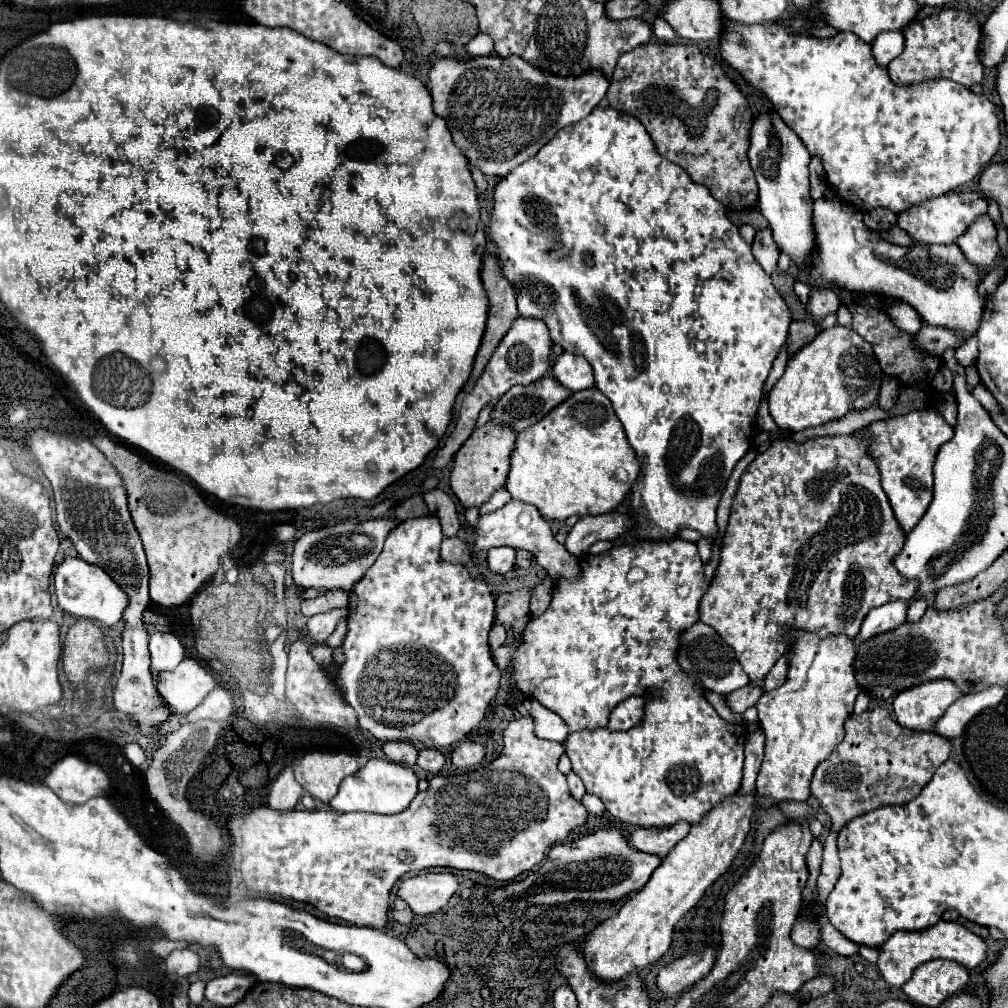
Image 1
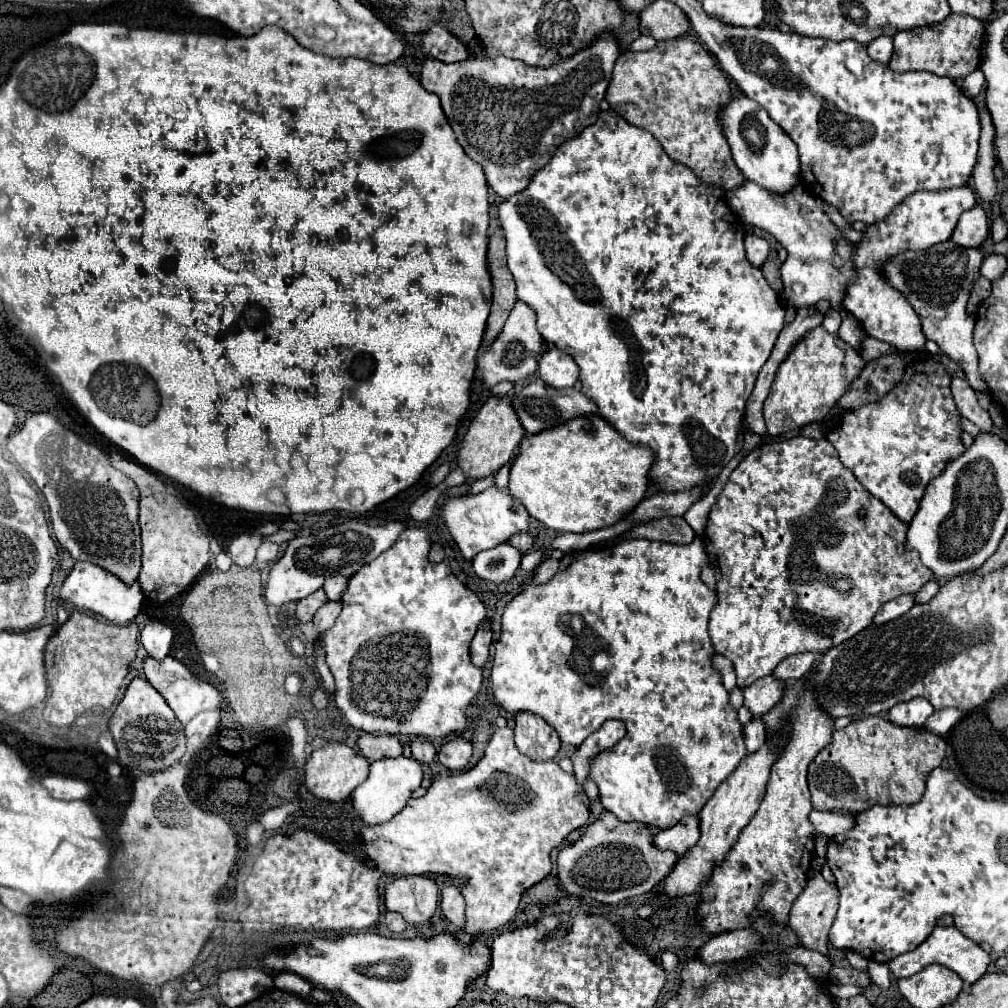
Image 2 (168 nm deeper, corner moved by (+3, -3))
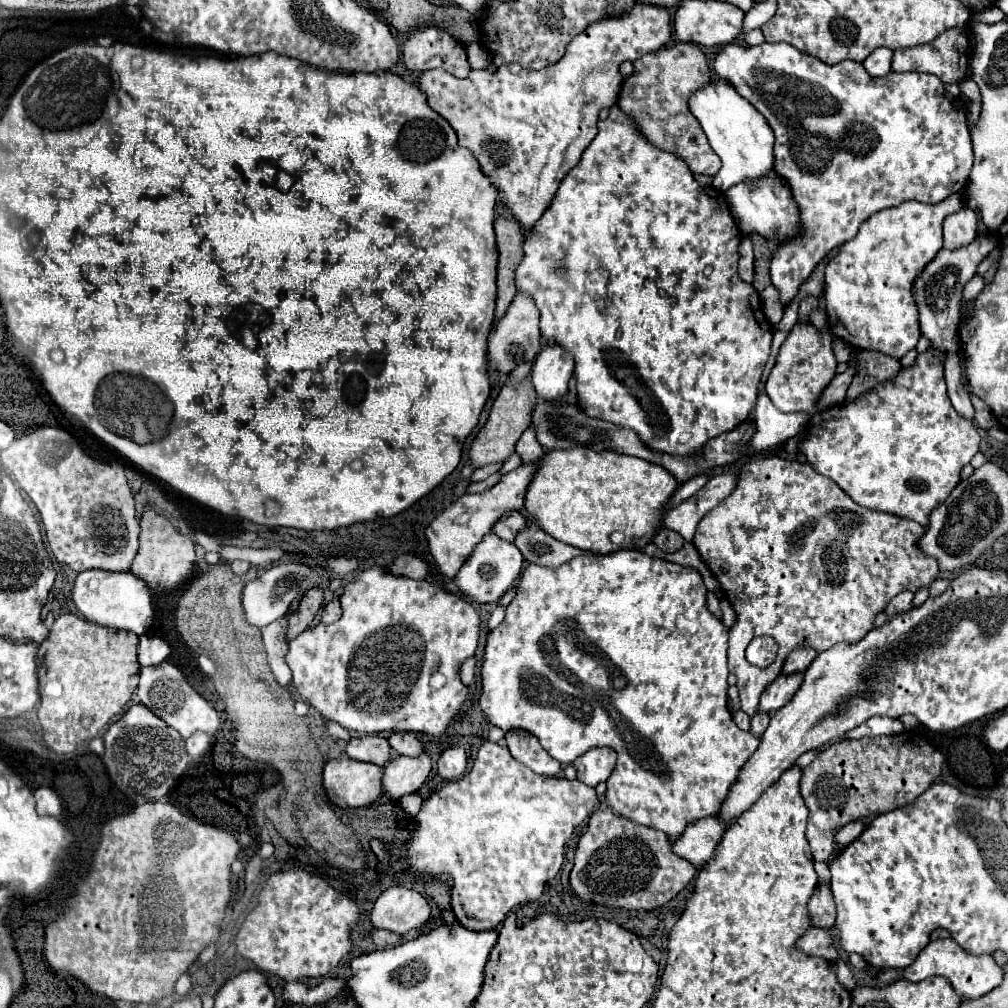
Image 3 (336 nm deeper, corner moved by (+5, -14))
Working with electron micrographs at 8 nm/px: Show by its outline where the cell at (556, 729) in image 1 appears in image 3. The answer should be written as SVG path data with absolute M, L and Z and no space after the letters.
M510 730L506 732L506 742L510 754L528 766L536 774L546 774L546 776L556 776L562 772L562 764L556 762L538 742L536 736L524 732L524 730Z

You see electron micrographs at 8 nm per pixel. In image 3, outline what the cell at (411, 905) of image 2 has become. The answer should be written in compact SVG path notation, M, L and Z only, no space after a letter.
M390 886L384 890L370 914L376 928L392 930L396 934L408 934L410 930L422 928L430 918L428 900L416 890L404 886Z

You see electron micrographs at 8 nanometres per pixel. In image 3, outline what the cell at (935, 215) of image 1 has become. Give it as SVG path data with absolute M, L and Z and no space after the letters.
M962 194L938 204L904 202L872 214L856 238L844 242L826 266L826 312L832 334L860 350L878 350L902 358L920 340L918 310L912 298L912 280L942 248L942 224L948 214L962 210Z

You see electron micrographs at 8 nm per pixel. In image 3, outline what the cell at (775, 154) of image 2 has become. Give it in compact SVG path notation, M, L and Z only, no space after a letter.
M714 78L706 88L698 90L690 98L690 110L698 118L704 134L708 136L712 150L722 160L722 168L712 182L714 188L724 192L736 186L738 182L764 178L764 174L770 174L774 170L776 158L772 154L772 128L764 122L764 118L760 118L760 112L748 100L736 94L736 90L728 82Z

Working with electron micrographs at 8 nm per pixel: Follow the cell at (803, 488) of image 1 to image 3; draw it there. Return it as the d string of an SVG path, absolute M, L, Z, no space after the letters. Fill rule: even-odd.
M756 456L752 458L748 464L742 466L740 474L738 474L738 484L732 490L732 494L728 498L724 498L714 510L710 510L698 524L696 534L694 534L694 546L700 552L700 558L704 560L704 564L708 566L708 570L714 574L714 578L720 584L720 592L724 594L724 598L730 602L732 610L736 612L736 624L730 628L730 640L728 640L728 668L732 674L736 674L738 682L738 690L740 690L740 702L742 702L742 710L746 714L754 714L760 694L762 690L780 674L782 664L786 660L786 656L792 650L798 648L812 648L818 654L836 646L836 644L856 644L864 638L864 634L868 634L874 628L874 618L888 606L888 602L898 596L904 590L912 590L918 592L924 586L930 586L936 578L938 578L938 562L934 558L924 556L918 548L916 548L916 540L922 536L924 528L908 518L900 518L900 516L892 516L892 514L884 514L884 512L876 512L876 510L868 510L858 506L856 502L852 502L852 498L848 494L844 494L840 490L840 486L836 486L830 478L824 478L824 474L816 474L816 470L812 470L812 466L808 466L808 462L798 462L798 460L784 460L780 456ZM756 636L772 636L778 644L778 654L776 660L768 666L768 668L756 668L752 666L746 656L744 650L746 646L756 638Z

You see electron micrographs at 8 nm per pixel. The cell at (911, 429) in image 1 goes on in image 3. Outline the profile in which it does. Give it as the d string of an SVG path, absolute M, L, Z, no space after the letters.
M924 352L924 354L918 354L916 358L916 364L910 366L910 368L902 368L900 374L894 378L894 380L888 380L884 384L878 384L872 392L864 394L862 398L858 398L856 402L852 404L846 404L846 406L834 406L834 408L828 408L828 410L822 410L818 412L810 424L808 424L808 430L806 430L806 438L804 442L798 444L800 452L806 456L806 460L814 466L816 472L832 478L856 504L864 506L864 508L870 508L870 510L880 510L880 512L888 512L888 514L894 514L894 516L902 516L902 518L910 518L922 526L928 524L928 514L932 508L936 508L938 504L942 504L948 494L952 492L952 488L960 482L960 470L964 464L968 464L972 460L972 456L978 452L978 442L980 442L980 436L974 428L974 424L970 420L964 420L956 410L954 406L950 404L950 398L946 394L946 382L944 382L944 366L940 362L940 358L934 354L934 352Z

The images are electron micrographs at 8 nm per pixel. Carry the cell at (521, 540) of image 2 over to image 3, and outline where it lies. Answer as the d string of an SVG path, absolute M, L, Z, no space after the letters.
M514 512L506 518L500 520L500 528L494 528L494 534L502 540L508 540L508 542L514 542L516 540L516 534L526 526L526 518L520 514L520 512Z

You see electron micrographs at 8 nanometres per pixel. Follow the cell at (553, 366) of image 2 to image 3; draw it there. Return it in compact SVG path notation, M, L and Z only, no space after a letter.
M546 346L534 366L532 366L532 384L536 394L544 400L556 400L568 392L568 382L572 378L574 360L572 354L560 346Z

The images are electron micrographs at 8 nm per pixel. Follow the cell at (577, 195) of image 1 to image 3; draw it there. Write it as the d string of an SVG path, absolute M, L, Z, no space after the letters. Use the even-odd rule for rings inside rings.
M612 106L610 116L598 122L598 136L584 150L582 160L560 182L556 196L548 210L540 216L536 226L524 232L524 256L514 270L516 290L528 294L540 310L540 334L546 342L564 346L574 356L574 378L578 388L578 406L592 418L602 418L616 426L624 426L638 432L644 446L654 452L692 458L702 454L702 448L722 432L734 430L744 422L756 404L756 390L770 358L774 328L764 318L760 294L752 284L744 282L738 272L738 244L742 234L728 210L726 198L712 186L702 186L692 176L688 166L670 152L662 152L648 144L648 140L632 126L620 108ZM596 272L596 294L588 292L588 274Z

